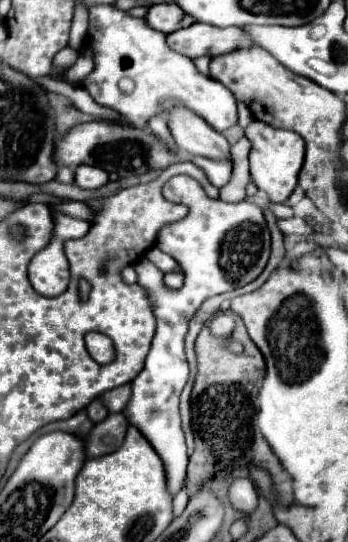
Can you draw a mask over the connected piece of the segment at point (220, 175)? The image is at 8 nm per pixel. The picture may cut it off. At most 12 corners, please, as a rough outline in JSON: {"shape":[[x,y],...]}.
{"shape":[[189,159],[207,173],[215,187],[231,179],[231,159]]}

